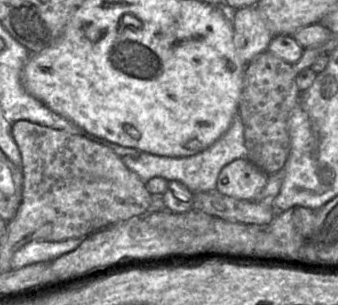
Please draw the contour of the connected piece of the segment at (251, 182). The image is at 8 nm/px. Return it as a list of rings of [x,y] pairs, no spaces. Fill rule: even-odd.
[[[236,159],[220,171],[216,189],[229,197],[253,200],[264,188],[269,174],[247,159]]]

